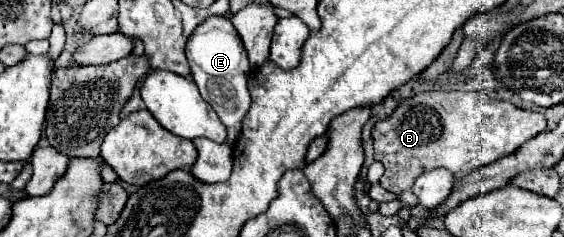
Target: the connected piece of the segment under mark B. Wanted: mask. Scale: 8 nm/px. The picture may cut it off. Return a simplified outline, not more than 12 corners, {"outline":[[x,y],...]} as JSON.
{"outline":[[420,92],[372,130],[380,186],[456,182],[546,130],[480,92]]}

